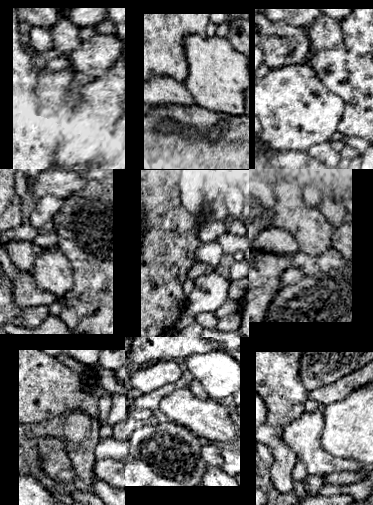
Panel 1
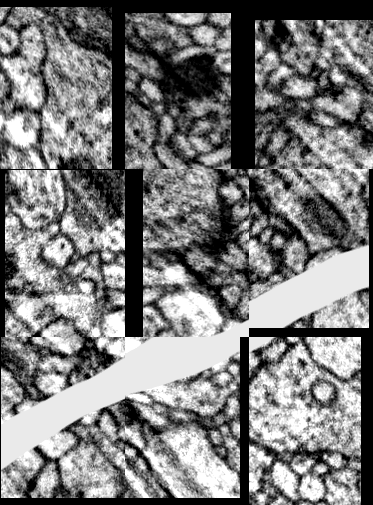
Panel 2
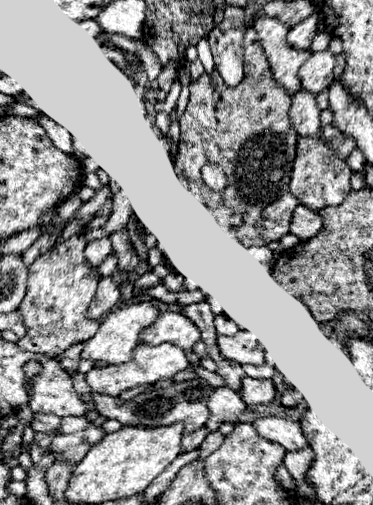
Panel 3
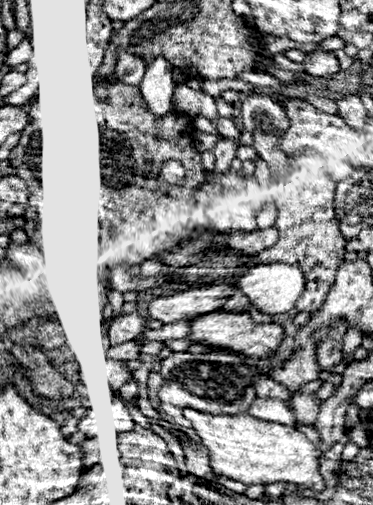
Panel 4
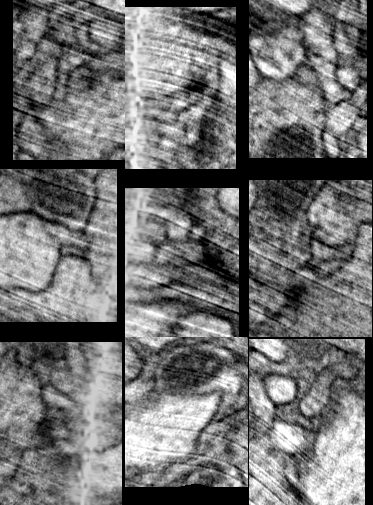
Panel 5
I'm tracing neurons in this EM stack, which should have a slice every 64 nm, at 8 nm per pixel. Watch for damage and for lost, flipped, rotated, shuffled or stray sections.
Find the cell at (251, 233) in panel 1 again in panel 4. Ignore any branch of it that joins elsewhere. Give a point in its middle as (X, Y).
(263, 117)

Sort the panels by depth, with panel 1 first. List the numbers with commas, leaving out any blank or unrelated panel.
1, 4, 5, 3, 2

